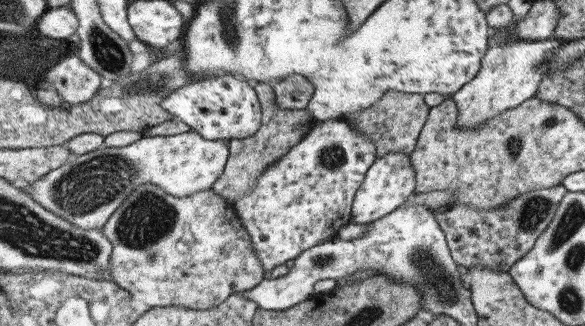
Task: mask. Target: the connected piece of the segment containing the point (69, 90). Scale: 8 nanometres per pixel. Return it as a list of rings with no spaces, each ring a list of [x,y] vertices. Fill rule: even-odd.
[[[74,54],[58,60],[46,72],[46,82],[52,84],[52,89],[58,93],[64,105],[90,100],[100,89],[100,79],[95,70]]]

